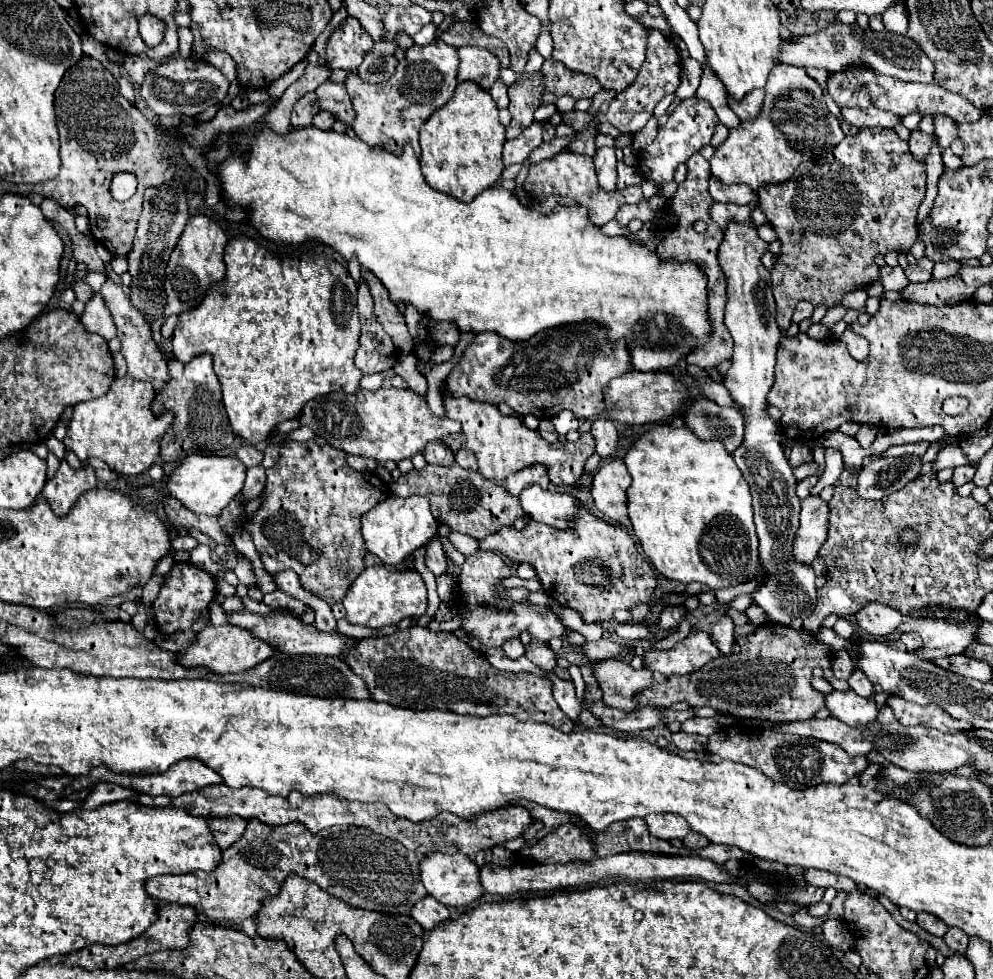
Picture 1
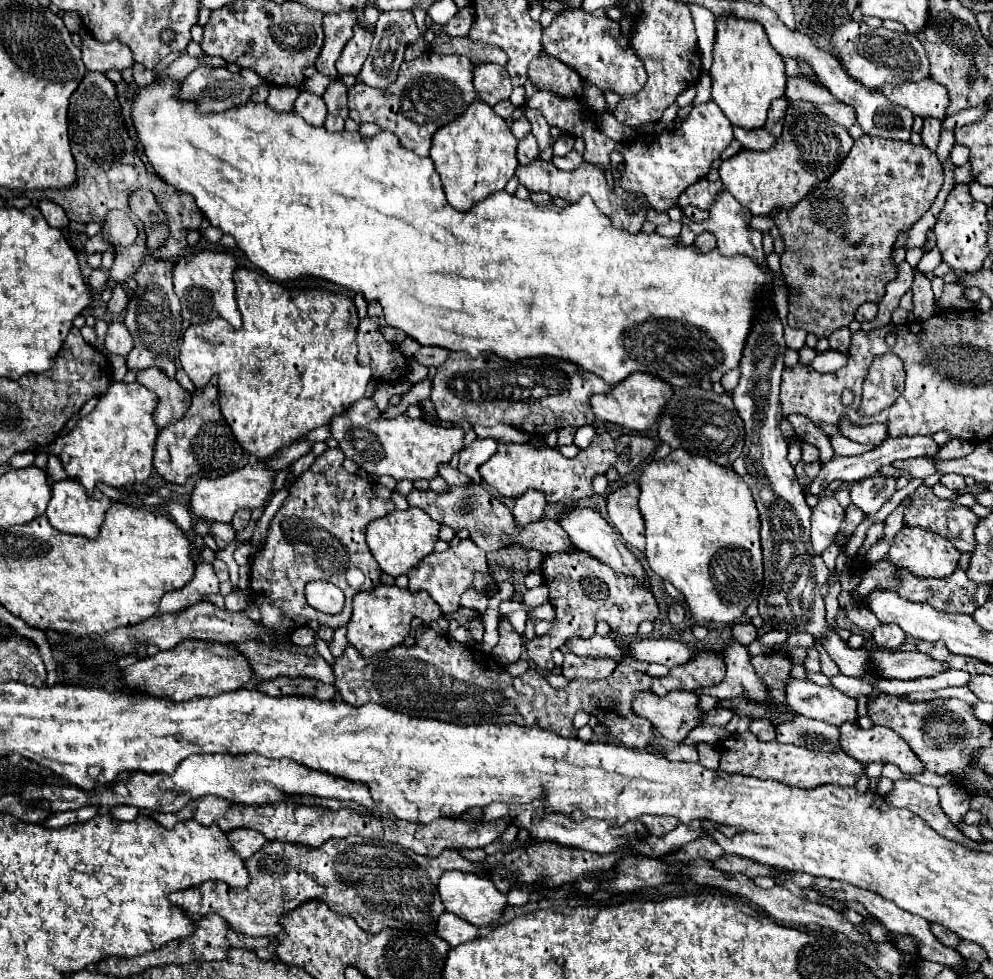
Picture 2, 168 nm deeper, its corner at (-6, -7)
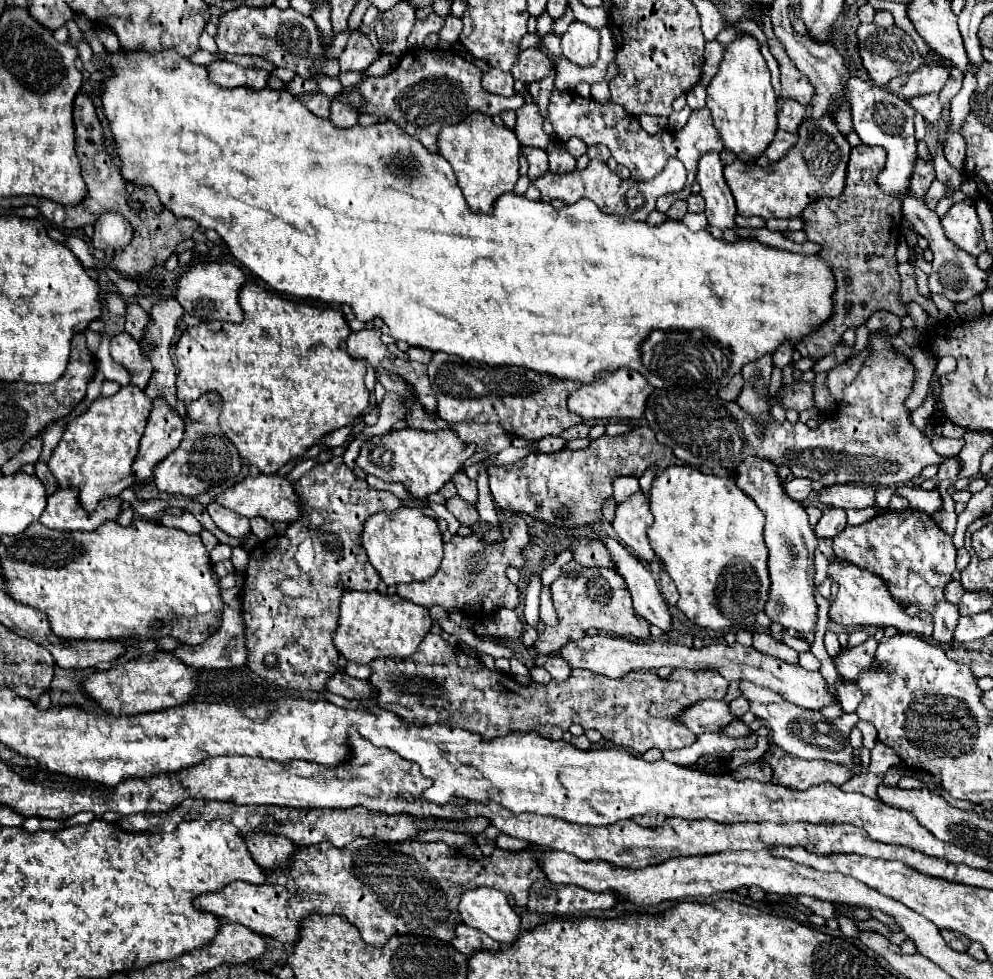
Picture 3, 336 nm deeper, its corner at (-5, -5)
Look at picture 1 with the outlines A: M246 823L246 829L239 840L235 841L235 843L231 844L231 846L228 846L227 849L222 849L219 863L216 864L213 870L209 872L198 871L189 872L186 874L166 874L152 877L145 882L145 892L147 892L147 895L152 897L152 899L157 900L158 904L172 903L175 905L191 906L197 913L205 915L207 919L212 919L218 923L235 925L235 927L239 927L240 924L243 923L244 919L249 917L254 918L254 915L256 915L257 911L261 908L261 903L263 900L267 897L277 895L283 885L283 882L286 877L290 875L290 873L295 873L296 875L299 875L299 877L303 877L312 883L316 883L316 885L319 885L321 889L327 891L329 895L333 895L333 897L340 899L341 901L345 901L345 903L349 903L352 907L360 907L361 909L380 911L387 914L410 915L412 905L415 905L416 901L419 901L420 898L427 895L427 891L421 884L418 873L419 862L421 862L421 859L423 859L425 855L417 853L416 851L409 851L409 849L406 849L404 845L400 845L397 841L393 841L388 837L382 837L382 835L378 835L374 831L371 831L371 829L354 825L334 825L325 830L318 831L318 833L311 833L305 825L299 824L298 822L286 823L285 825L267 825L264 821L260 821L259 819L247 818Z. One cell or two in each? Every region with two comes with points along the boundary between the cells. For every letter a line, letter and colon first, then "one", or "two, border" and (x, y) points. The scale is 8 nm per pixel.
A: one

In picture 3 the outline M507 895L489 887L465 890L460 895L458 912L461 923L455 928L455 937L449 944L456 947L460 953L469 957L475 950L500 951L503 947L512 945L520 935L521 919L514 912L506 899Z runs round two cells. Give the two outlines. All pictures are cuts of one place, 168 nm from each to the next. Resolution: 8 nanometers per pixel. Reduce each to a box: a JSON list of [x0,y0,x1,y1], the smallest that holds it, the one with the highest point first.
[[457,887,521,947],[449,923,502,957]]

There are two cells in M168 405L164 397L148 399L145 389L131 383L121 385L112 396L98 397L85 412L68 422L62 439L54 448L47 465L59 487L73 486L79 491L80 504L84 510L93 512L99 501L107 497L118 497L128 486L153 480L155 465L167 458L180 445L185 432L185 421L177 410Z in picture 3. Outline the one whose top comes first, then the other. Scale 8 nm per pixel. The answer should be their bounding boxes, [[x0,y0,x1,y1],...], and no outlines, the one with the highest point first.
[[47,383,153,512],[132,397,185,483]]

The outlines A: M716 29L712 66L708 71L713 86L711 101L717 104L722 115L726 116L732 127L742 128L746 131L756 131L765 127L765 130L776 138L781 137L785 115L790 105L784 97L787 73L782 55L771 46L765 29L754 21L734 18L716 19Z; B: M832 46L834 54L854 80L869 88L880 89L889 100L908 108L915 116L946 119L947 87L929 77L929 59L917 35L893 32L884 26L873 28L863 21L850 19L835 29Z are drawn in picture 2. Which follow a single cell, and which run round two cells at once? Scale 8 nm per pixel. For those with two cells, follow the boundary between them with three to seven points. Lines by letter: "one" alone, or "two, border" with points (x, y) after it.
A: two, border (783, 97), (777, 97), (770, 104), (766, 113), (765, 126)
B: two, border (930, 77), (909, 80), (899, 84), (885, 84), (880, 89)

